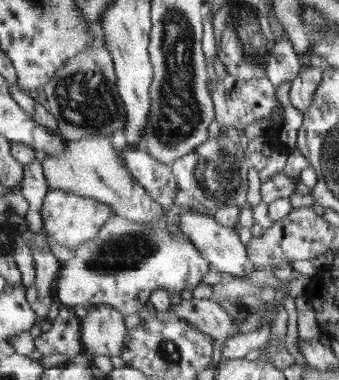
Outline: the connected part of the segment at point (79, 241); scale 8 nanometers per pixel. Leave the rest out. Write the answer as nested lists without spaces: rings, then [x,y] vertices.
[[[49,189],[46,192],[44,202],[42,202],[40,214],[42,214],[44,233],[54,239],[58,245],[66,249],[76,250],[98,237],[98,233],[113,216],[114,210],[108,204],[94,200],[94,198],[78,196],[78,193],[62,189]]]

